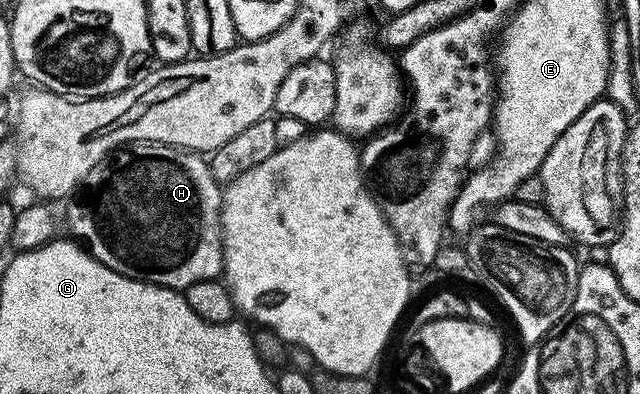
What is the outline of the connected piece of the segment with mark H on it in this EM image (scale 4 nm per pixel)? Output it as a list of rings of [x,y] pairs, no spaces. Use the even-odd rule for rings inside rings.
[[[132,143],[116,152],[111,168],[99,183],[83,220],[78,238],[93,258],[113,273],[121,273],[143,283],[186,292],[189,285],[223,275],[223,201],[221,184],[202,154],[170,147],[164,143]]]

